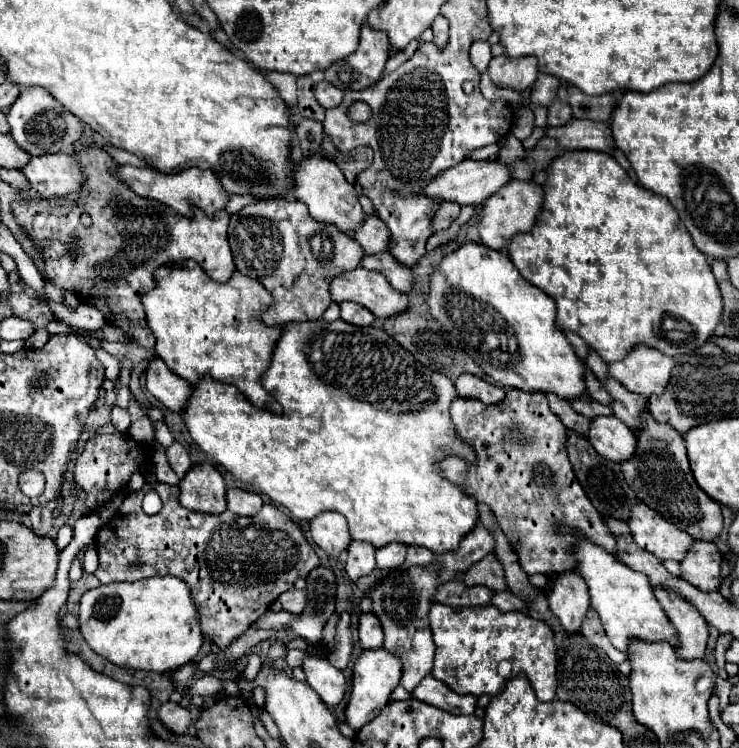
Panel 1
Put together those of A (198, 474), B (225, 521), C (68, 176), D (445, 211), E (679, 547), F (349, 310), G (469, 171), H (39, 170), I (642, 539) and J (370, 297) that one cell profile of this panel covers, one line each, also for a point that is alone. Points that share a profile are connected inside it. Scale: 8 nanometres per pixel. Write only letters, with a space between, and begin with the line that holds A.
A
B
C H
D
E I
F
G
J

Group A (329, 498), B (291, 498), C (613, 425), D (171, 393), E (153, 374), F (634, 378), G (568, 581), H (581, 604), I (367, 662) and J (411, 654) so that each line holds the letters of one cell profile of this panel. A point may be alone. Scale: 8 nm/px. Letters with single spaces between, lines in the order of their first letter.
A B
C
D E
F
G H
I
J

